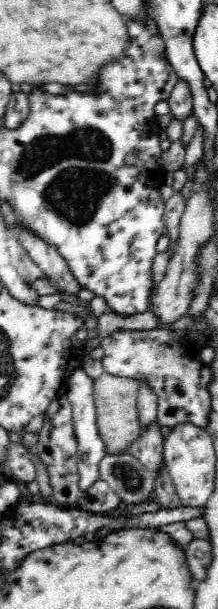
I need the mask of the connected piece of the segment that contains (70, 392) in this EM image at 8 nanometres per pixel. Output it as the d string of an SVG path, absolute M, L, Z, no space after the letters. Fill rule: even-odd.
M82 367L77 368L70 376L64 396L68 398L72 406L73 427L77 440L76 458L78 459L80 490L86 490L100 479L100 462L107 452L97 427L96 411L98 409L95 407L95 399L93 398L93 380L88 377Z

